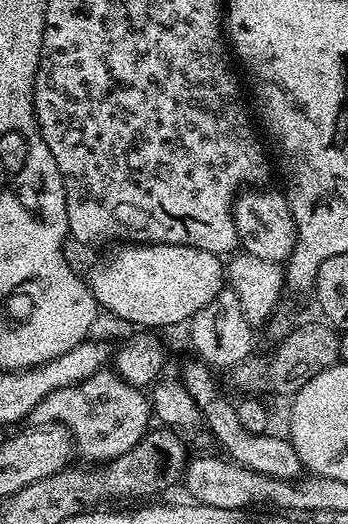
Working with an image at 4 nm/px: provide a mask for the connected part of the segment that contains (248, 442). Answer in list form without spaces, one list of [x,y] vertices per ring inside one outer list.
[[[201,360],[194,363],[186,370],[184,381],[188,392],[192,392],[192,400],[196,400],[199,410],[202,411],[202,420],[205,429],[214,433],[214,438],[227,450],[229,461],[239,462],[244,468],[260,472],[264,476],[272,476],[280,480],[293,482],[304,474],[304,467],[300,456],[294,451],[294,445],[289,437],[277,438],[274,432],[264,434],[250,434],[240,424],[238,407],[226,398],[218,398],[218,390],[213,386],[215,371]]]

